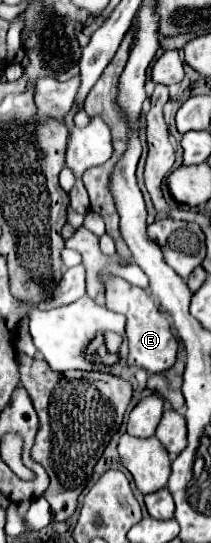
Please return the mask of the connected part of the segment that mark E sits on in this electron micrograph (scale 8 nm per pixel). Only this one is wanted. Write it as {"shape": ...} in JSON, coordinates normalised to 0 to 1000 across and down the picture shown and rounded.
{"shape":[[[531,512],[502,523],[502,567],[597,582],[597,619],[607,619],[607,634],[616,634],[607,670],[616,674],[673,674],[711,689],[787,685],[825,674],[834,648],[844,648],[844,626],[815,611],[806,589],[758,575],[749,560],[730,556],[730,549],[701,534],[635,527],[578,512]]]}

